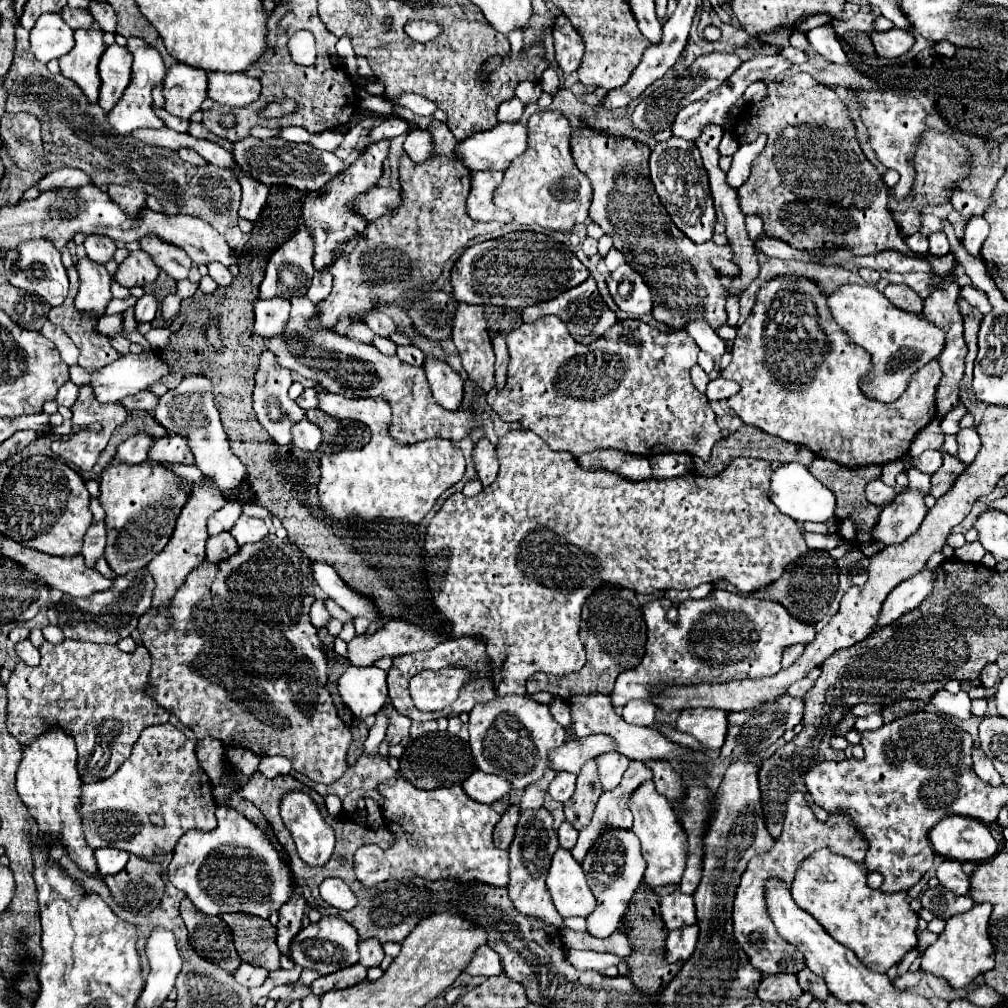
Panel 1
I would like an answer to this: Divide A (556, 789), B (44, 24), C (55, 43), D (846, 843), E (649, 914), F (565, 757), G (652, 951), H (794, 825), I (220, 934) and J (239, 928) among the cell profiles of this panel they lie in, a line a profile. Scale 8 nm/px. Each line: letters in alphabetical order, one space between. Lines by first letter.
A
B C
D H
E G
F
I
J

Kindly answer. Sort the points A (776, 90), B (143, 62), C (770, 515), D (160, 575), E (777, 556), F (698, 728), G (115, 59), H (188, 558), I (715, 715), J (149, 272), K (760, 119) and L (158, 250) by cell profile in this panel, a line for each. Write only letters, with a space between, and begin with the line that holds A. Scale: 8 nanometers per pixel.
A K
B
C E
D H
F I
G
J
L

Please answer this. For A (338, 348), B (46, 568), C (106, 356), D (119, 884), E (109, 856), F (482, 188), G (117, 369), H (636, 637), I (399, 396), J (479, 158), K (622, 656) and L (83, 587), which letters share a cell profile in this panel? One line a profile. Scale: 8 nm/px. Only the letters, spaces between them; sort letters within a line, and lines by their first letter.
A I
B L
C
D
E
F
G
H K
J

